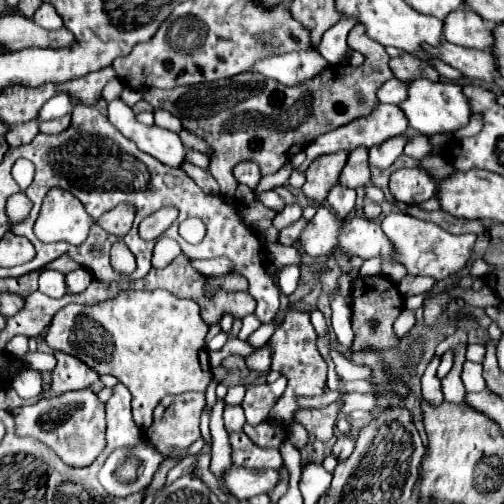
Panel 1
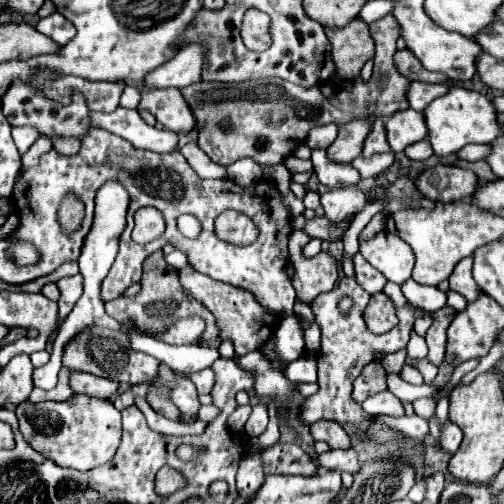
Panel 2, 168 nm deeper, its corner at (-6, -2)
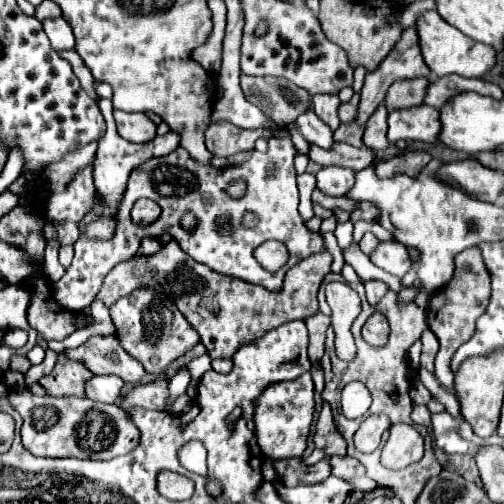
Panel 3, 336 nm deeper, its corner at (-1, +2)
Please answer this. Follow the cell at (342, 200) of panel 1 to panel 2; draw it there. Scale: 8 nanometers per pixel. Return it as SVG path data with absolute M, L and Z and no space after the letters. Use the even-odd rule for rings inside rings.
M314 150L312 152L312 164L314 172L326 188L346 188L346 184L358 184L360 176L358 170L352 166L342 166L342 164L330 164L326 160L326 150Z

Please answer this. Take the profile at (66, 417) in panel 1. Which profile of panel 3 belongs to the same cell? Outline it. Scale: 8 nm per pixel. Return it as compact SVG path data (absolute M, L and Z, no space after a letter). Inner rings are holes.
M15 390L9 396L13 408L23 416L23 446L43 458L89 458L111 460L129 454L139 444L139 430L129 414L117 404L101 404L89 398L35 396L29 390Z

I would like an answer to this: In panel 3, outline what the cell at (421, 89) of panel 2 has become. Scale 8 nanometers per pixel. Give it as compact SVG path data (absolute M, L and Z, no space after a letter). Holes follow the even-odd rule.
M451 74L451 76L443 76L431 82L425 96L425 104L433 108L441 108L443 104L447 104L447 100L451 100L453 96L461 92L477 92L477 94L491 96L497 100L503 98L503 90L497 84L491 84L481 78L463 78L463 76Z

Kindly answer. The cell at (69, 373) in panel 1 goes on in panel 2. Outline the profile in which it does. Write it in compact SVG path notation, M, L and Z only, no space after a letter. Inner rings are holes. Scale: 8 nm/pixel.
M70 372L70 388L78 394L88 394L88 396L98 396L98 398L112 398L118 390L118 384L108 380L108 378L100 378L100 376L92 376L86 372Z

